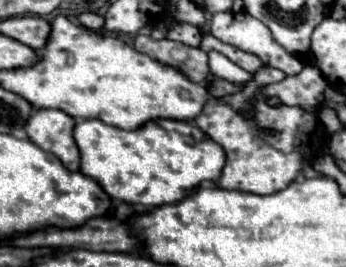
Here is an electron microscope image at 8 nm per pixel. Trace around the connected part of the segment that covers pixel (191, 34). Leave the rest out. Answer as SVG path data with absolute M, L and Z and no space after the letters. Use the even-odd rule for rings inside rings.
M172 23L168 39L180 41L180 43L186 43L186 45L192 45L192 47L200 45L200 33L198 33L198 29L192 27L192 25L188 25L188 23L180 23L180 25Z

